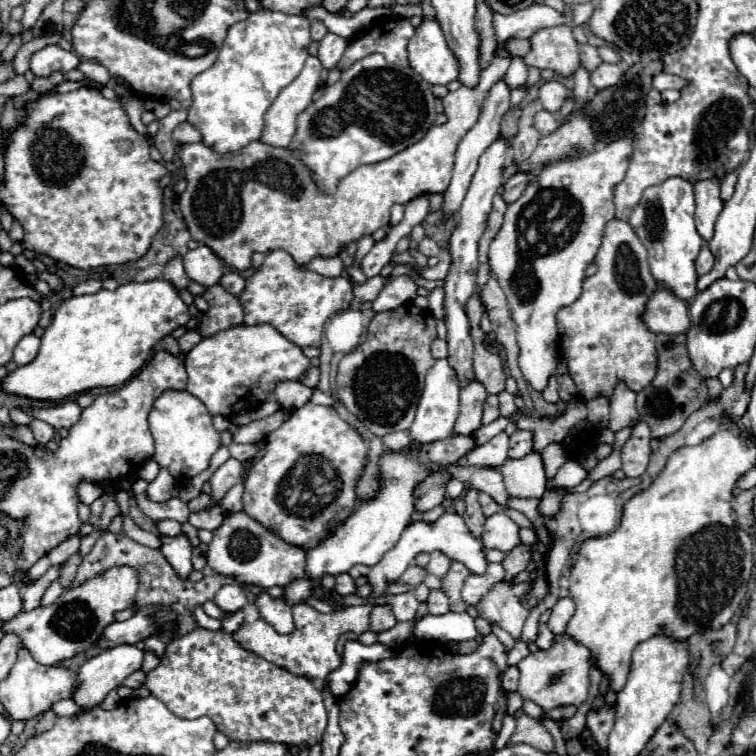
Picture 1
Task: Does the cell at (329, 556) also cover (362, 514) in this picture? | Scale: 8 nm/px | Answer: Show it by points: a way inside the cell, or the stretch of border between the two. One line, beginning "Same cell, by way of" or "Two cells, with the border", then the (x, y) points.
Same cell, by way of (355, 540)

